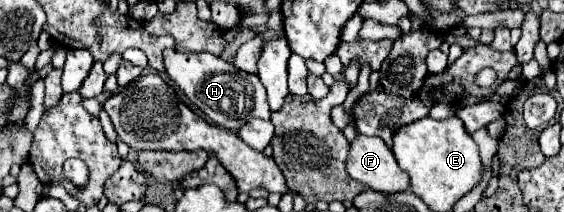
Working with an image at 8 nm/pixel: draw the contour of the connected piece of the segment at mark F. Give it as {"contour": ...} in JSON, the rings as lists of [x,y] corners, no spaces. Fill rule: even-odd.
{"contour":[[[357,136],[353,140],[351,150],[349,150],[349,156],[347,156],[347,172],[349,172],[349,176],[353,180],[367,184],[375,192],[387,192],[387,194],[391,194],[391,192],[405,192],[405,190],[411,188],[407,172],[403,172],[399,168],[399,164],[395,164],[393,152],[379,138]]]}

